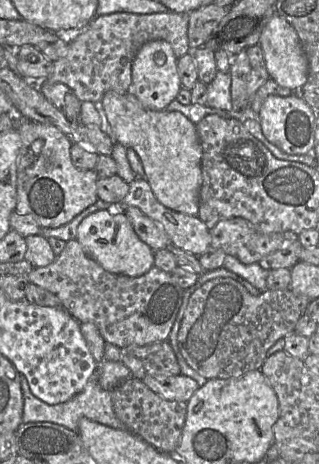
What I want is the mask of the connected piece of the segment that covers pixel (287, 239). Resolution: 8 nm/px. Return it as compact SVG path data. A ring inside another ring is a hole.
M241 217L219 221L210 229L213 248L221 249L244 264L258 263L268 254L287 247L297 234L286 231L265 234Z

